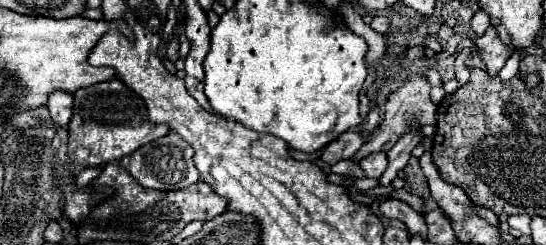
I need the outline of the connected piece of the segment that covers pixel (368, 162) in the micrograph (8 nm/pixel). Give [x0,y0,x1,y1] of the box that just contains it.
[360,153,388,179]

